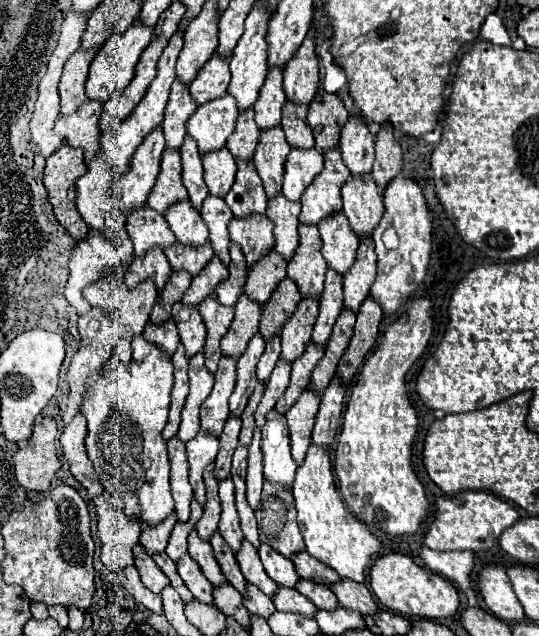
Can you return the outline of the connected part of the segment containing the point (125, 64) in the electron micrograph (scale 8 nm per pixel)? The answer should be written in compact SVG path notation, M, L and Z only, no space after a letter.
M136 20L124 34L116 34L112 36L96 54L96 58L90 64L90 74L86 80L86 96L90 100L100 100L106 102L110 98L110 94L114 90L122 91L130 80L134 78L134 66L140 58L140 54L144 52L144 48L150 44L152 40L152 28L146 28L140 20Z

